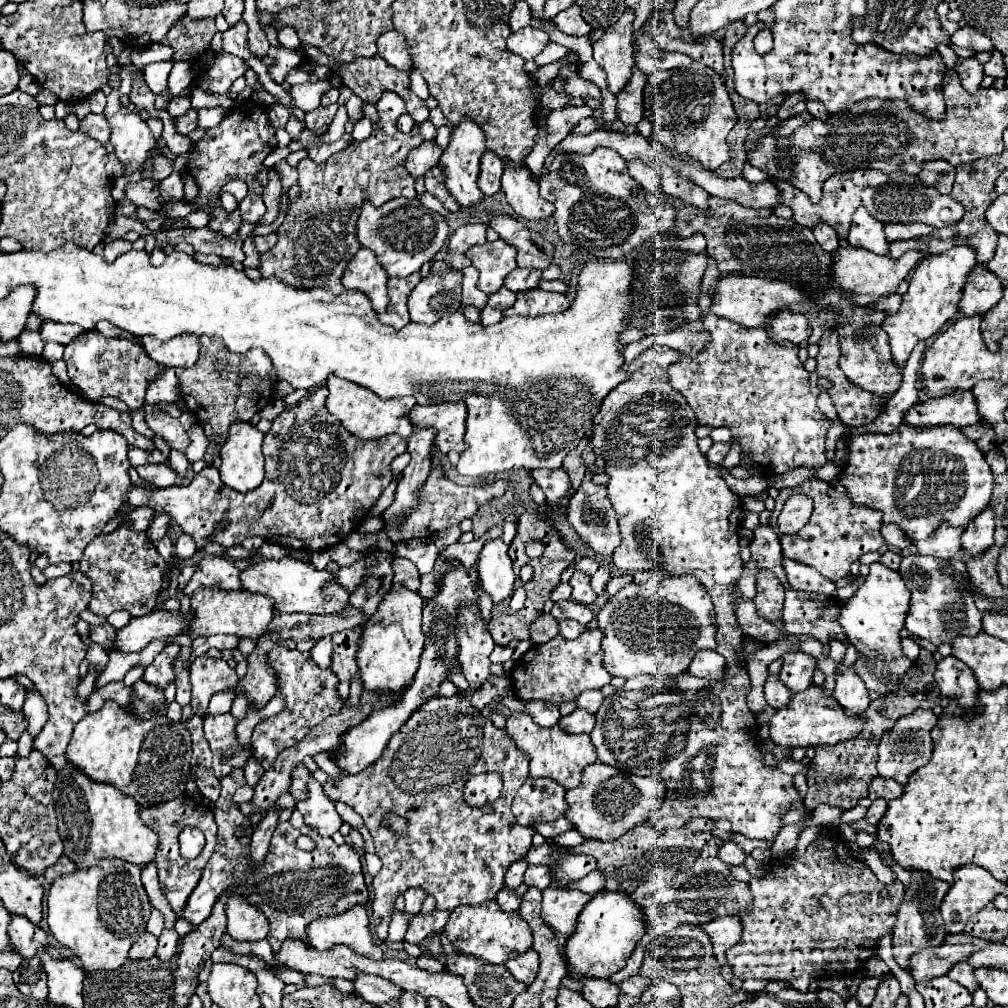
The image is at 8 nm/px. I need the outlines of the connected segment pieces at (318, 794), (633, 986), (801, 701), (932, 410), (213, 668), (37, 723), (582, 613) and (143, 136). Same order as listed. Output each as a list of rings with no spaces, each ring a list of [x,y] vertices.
[[[309,780],[309,798],[297,802],[297,810],[305,816],[305,824],[317,830],[319,836],[333,836],[341,826],[341,818],[333,802],[325,796],[317,780]]]
[[[635,974],[635,976],[625,978],[625,980],[619,984],[619,988],[621,988],[621,992],[625,992],[625,994],[641,996],[641,994],[649,988],[649,980],[643,978],[643,976],[639,976],[639,974]]]
[[[809,686],[807,690],[793,694],[793,702],[785,706],[785,710],[777,710],[771,720],[771,740],[779,746],[821,746],[821,744],[837,744],[841,740],[857,738],[865,728],[863,716],[849,716],[837,700],[825,692],[823,686]]]
[[[953,390],[951,394],[919,402],[905,412],[905,422],[911,426],[953,424],[963,428],[979,420],[981,416],[971,390]]]
[[[199,656],[191,664],[189,674],[191,674],[189,678],[191,678],[191,686],[193,686],[191,708],[195,714],[201,714],[201,716],[207,714],[209,698],[215,692],[235,690],[237,682],[239,682],[235,670],[223,658]]]
[[[27,692],[23,714],[29,722],[27,732],[31,734],[31,738],[35,738],[43,728],[43,698],[37,692]]]
[[[565,600],[565,602],[557,602],[551,610],[553,618],[557,620],[563,620],[563,618],[571,618],[571,620],[577,620],[579,624],[583,626],[589,626],[591,620],[593,620],[593,612],[585,606],[585,604],[579,604],[579,602],[573,602],[573,600]]]
[[[113,90],[107,96],[103,114],[111,126],[109,142],[113,144],[117,158],[127,166],[127,174],[131,174],[143,166],[149,156],[153,156],[155,138],[137,112],[121,108],[119,96],[119,90]]]

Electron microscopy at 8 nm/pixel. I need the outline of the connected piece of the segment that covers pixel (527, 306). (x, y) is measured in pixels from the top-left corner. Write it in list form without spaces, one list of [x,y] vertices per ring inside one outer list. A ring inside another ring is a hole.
[[[533,288],[529,292],[519,292],[517,302],[505,312],[505,316],[541,316],[541,314],[555,314],[565,312],[569,308],[569,302],[565,294],[557,292],[543,292],[539,288]]]

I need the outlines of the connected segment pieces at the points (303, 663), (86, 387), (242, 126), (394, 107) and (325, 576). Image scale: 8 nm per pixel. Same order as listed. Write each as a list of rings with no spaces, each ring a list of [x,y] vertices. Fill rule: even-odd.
[[[277,646],[271,654],[273,666],[279,674],[279,690],[285,696],[285,710],[261,720],[253,730],[253,756],[261,762],[261,766],[273,766],[277,756],[289,748],[295,746],[313,726],[327,720],[329,716],[335,716],[341,712],[345,702],[341,700],[337,692],[339,678],[333,674],[331,668],[319,668],[309,652],[291,650],[287,646]]]
[[[89,330],[83,336],[79,334],[69,346],[65,346],[65,356],[71,382],[85,392],[89,400],[99,400],[103,396],[115,396],[131,410],[137,410],[145,402],[145,390],[151,382],[159,380],[165,372],[165,366],[153,362],[137,342],[123,338],[105,338],[99,330]]]
[[[253,100],[235,104],[227,112],[227,116],[215,128],[207,130],[205,136],[199,142],[195,142],[189,150],[191,156],[189,156],[185,170],[195,180],[195,184],[199,188],[199,196],[193,200],[183,198],[183,202],[193,206],[193,210],[209,212],[211,220],[207,224],[207,228],[225,238],[229,238],[231,234],[235,234],[239,230],[239,226],[241,226],[239,210],[227,212],[223,206],[211,206],[211,204],[219,198],[221,188],[231,180],[243,180],[249,186],[249,194],[263,194],[265,186],[257,182],[257,174],[263,168],[263,160],[277,148],[275,130],[269,122],[267,110],[269,108],[265,104],[257,106]]]
[[[383,92],[375,102],[379,112],[379,122],[373,126],[369,138],[361,142],[351,142],[351,146],[333,154],[327,162],[315,164],[305,158],[297,164],[299,172],[299,198],[289,204],[283,224],[277,228],[277,244],[261,256],[259,272],[263,278],[277,278],[287,286],[299,290],[321,288],[331,294],[341,294],[345,288],[341,276],[361,248],[357,242],[355,222],[359,208],[365,200],[371,204],[385,204],[393,198],[415,198],[415,186],[411,174],[405,170],[405,154],[423,142],[421,134],[403,134],[397,130],[395,122],[405,112],[405,102],[393,92]]]
[[[289,556],[281,560],[263,560],[241,572],[243,588],[263,594],[273,600],[277,612],[305,612],[305,614],[333,614],[343,612],[349,606],[349,590],[341,586],[329,570],[317,570],[309,562],[297,562]]]

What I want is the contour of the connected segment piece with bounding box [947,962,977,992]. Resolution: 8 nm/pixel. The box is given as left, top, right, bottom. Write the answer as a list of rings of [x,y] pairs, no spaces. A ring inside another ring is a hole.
[[[961,962],[961,964],[953,964],[951,968],[949,968],[949,972],[947,972],[947,976],[951,978],[951,980],[955,980],[955,982],[959,982],[961,986],[967,986],[971,992],[977,988],[977,984],[973,982],[973,968],[971,966],[967,966],[967,962]]]

